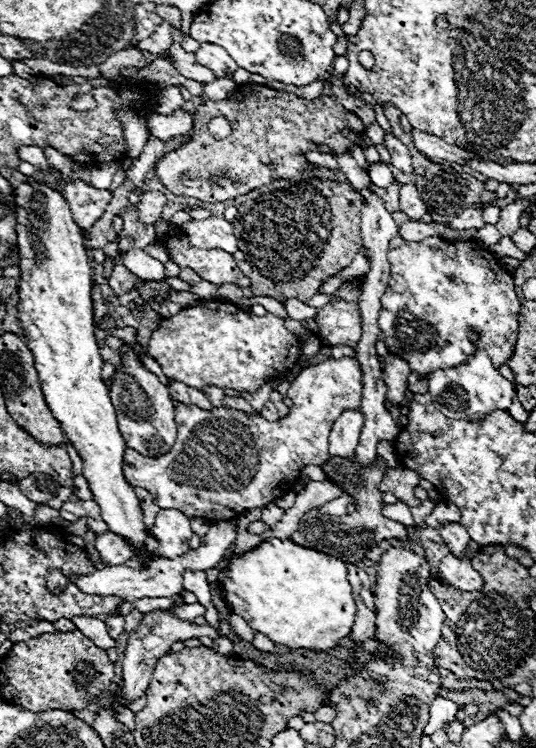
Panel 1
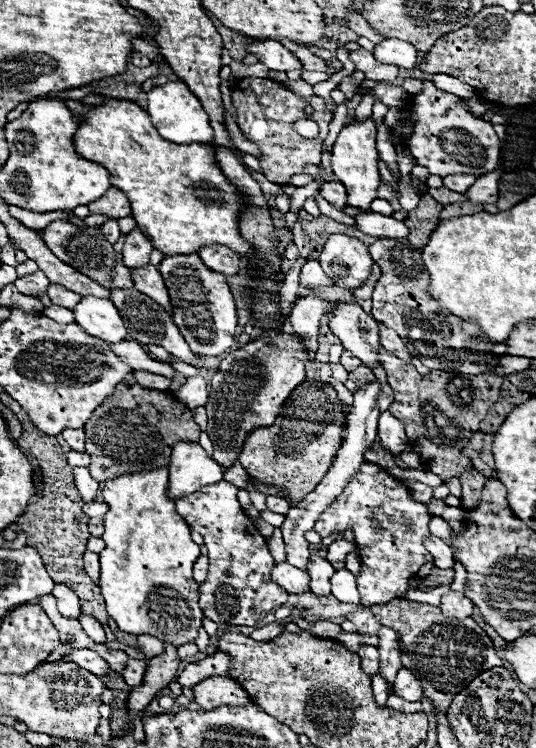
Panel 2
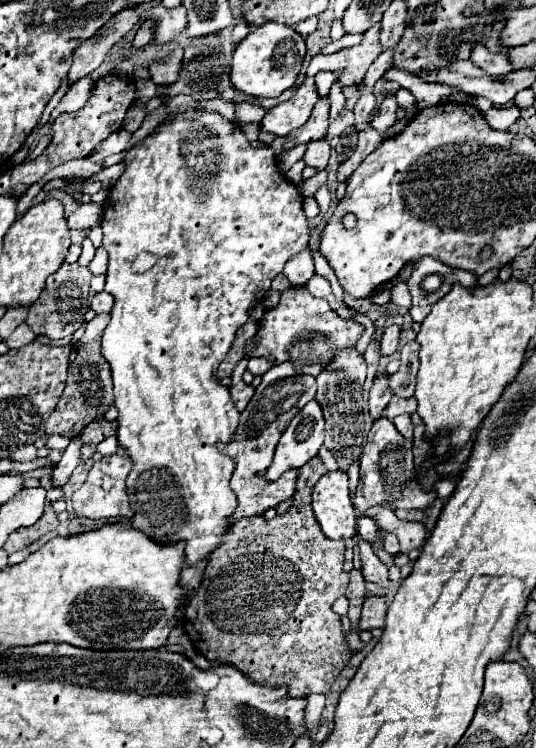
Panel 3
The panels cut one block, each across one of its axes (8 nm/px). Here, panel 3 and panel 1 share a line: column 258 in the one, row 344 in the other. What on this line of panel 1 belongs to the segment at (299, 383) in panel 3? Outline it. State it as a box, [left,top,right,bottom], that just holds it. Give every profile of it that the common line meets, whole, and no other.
[380,236,520,374]

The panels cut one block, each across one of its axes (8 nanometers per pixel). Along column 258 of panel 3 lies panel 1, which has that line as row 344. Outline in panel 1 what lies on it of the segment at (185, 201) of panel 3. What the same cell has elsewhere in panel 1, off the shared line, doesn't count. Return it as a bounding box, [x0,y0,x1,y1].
[146,300,300,392]

